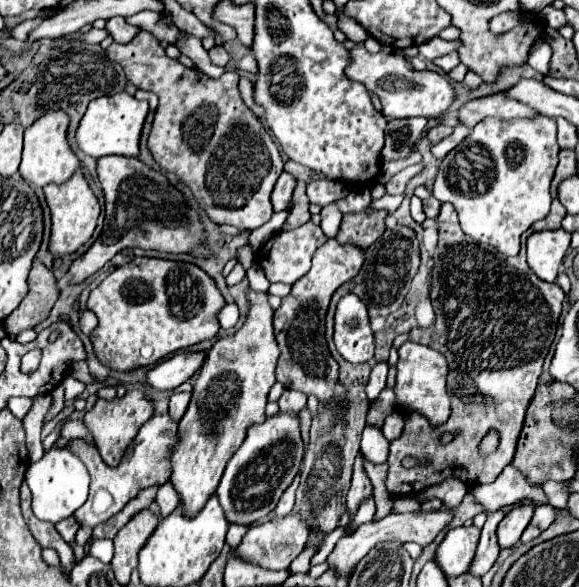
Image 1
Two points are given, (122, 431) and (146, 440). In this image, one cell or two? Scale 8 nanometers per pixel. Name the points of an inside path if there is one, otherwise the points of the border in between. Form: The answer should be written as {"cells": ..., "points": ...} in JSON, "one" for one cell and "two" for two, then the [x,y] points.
{"cells":"two","points":[[94,443],[102,460],[108,466],[119,466],[127,449],[135,441],[140,428],[155,415]]}

